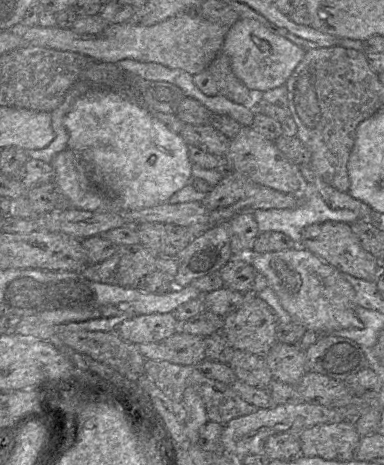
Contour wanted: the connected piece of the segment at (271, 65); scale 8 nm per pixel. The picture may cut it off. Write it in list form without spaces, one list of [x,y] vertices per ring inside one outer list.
[[[240,18],[229,28],[222,52],[230,58],[231,68],[236,77],[256,97],[269,90],[285,86],[306,54],[304,48],[251,18]]]

